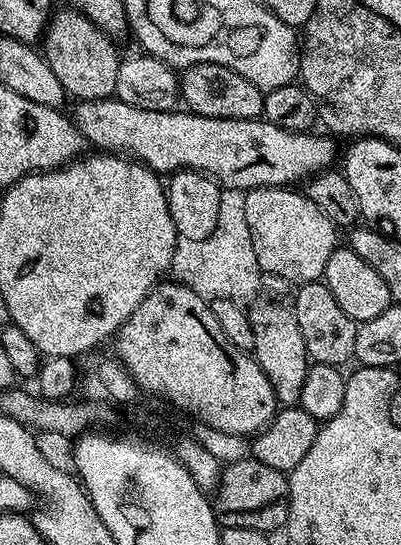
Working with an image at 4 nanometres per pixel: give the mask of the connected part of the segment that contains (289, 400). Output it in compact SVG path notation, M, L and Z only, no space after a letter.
M261 299L251 302L248 307L254 342L252 354L260 369L264 369L264 377L268 377L279 404L294 405L300 397L300 389L304 389L304 377L312 360L304 349L304 337L300 334L300 325L296 325L293 310L287 304L285 307L270 299Z

